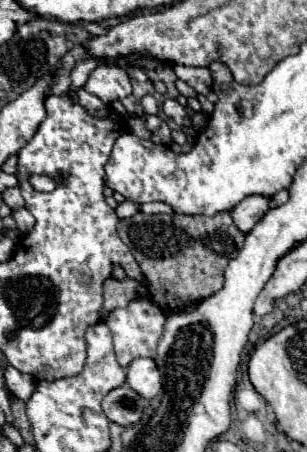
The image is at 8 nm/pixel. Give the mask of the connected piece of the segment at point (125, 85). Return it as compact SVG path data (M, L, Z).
M101 64L89 74L83 88L89 94L95 94L97 98L101 98L105 104L111 104L131 94L131 80L123 68Z

